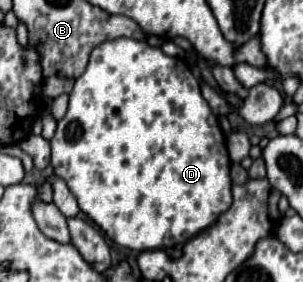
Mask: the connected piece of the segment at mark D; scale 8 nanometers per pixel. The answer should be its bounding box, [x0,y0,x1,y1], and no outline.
[50,37,232,251]

